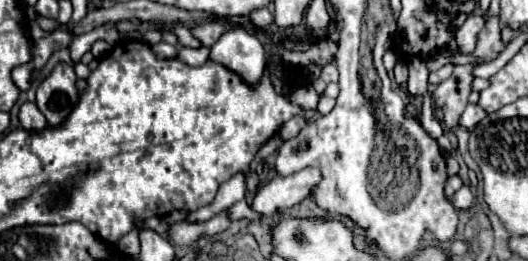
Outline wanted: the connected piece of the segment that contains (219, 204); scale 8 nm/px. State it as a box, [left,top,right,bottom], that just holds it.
[187,174,245,222]

